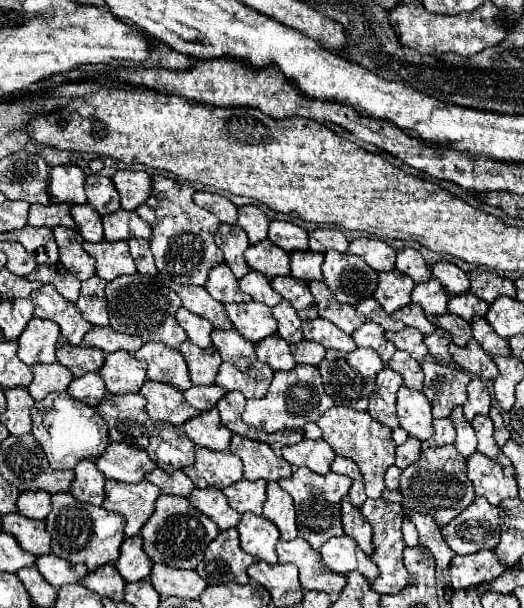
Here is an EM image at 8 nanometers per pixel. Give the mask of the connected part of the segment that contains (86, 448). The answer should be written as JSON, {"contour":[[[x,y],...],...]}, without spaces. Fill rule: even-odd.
{"contour":[[[66,391],[50,393],[40,403],[34,403],[32,421],[34,421],[32,435],[42,445],[44,453],[50,461],[50,467],[56,471],[74,469],[76,463],[82,459],[96,461],[110,443],[106,421],[98,415],[98,411],[94,407],[88,407],[82,401],[70,397]]]}

